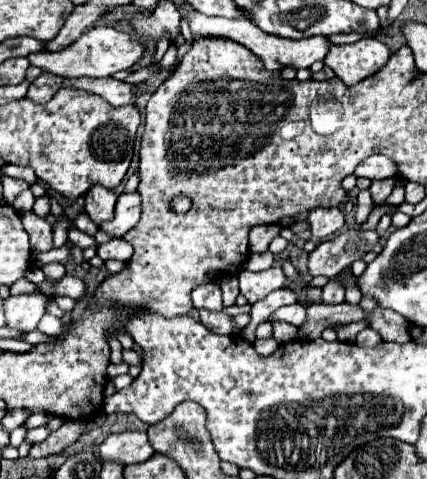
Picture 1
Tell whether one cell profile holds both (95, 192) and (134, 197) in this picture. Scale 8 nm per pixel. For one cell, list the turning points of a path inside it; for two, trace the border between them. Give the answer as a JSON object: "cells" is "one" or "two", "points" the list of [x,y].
{"cells":"two","points":[[99,227],[103,223],[108,223],[110,220],[114,219],[115,205],[117,204],[118,196]]}

